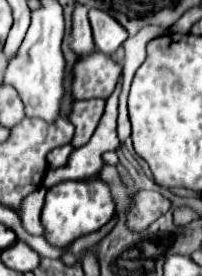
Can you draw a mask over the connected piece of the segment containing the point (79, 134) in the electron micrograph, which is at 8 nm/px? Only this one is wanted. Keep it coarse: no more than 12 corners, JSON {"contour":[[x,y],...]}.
{"contour":[[106,99],[74,101],[68,115],[74,123],[70,145],[90,141],[104,113]]}

